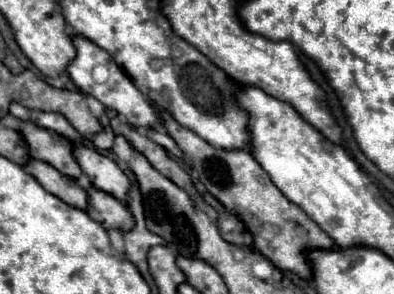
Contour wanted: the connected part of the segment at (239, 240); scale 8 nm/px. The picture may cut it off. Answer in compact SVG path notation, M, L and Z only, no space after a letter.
M203 194L205 202L211 204L217 214L219 214L219 228L221 228L221 236L231 242L231 244L239 244L239 246L249 246L251 244L251 234L245 230L245 226L233 216L229 214L211 194Z

